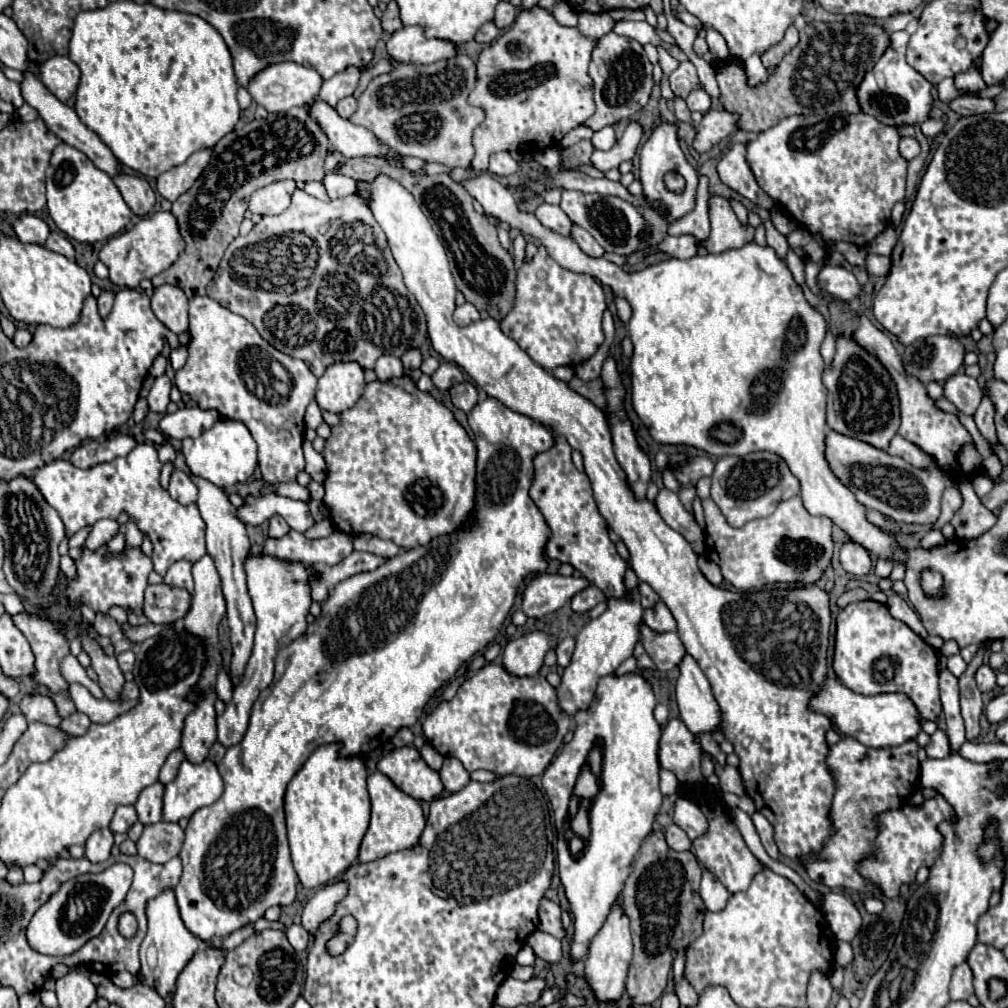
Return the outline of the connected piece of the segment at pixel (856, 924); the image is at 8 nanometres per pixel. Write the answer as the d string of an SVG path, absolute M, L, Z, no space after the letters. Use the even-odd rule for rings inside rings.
M827 893L823 903L823 915L829 923L829 929L839 941L851 943L861 929L861 915L855 903L841 893Z

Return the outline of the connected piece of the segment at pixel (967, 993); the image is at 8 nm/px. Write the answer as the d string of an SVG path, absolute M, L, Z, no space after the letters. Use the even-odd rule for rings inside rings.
M961 963L953 969L949 995L953 1001L967 1001L973 995L973 973L967 963Z

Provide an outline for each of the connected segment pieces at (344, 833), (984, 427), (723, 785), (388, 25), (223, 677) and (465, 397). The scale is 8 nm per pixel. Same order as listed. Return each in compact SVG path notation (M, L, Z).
M321 745L305 761L301 771L293 777L285 793L285 817L287 817L287 837L291 847L291 859L295 873L303 887L317 889L335 879L339 879L359 855L361 839L370 822L371 804L367 793L367 771L361 757L339 757L339 745Z
M985 393L983 399L981 399L981 405L977 407L977 411L975 411L975 415L973 415L973 419L975 419L977 429L981 431L981 435L983 435L991 445L997 443L993 417L995 417L995 407L993 407L993 401L989 399L989 395Z
M715 765L715 773L719 777L719 789L723 793L735 793L739 797L745 795L745 787L741 783L741 775L739 775L737 769L729 769L729 767L723 769L723 767Z
M391 1L391 3L387 5L387 9L383 11L381 23L383 23L383 31L389 33L389 35L395 33L395 31L399 31L399 29L403 27L403 23L401 23L401 19L399 19L399 9L397 9L397 3L395 3L395 1Z
M225 667L219 669L219 677L217 677L217 697L225 703L231 701L231 693L233 693L233 685L229 681L229 673Z
M463 381L463 383L459 383L457 387L451 387L449 393L451 393L453 405L455 405L457 409L465 411L465 413L469 413L469 411L475 407L475 403L477 403L477 389L475 389L475 385L469 383L469 381Z

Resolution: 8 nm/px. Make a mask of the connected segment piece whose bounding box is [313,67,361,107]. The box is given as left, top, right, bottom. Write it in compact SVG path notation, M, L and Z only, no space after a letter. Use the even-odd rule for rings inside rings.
M349 67L349 69L343 71L343 73L337 73L333 79L329 79L329 81L323 83L319 95L317 95L313 101L325 101L325 103L329 103L331 107L335 107L339 99L353 95L359 77L361 77L361 73L359 73L355 67Z

